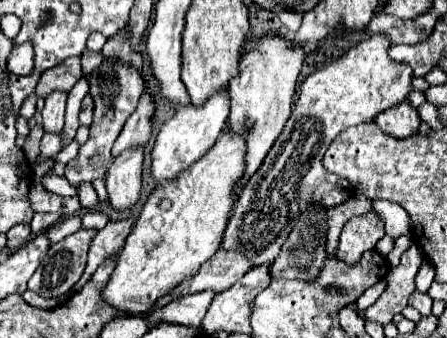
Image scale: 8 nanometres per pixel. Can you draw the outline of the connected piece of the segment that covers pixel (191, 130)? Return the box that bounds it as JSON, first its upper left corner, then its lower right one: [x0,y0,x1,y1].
[151,90,231,184]

